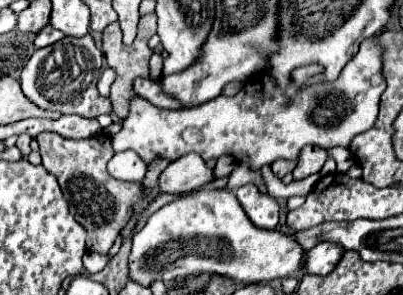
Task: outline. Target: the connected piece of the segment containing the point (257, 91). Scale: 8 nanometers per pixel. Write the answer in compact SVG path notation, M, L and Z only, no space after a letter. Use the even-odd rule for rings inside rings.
M373 38L365 40L359 52L345 64L339 78L325 84L315 84L301 90L293 102L287 104L283 92L273 88L273 80L265 72L245 82L243 90L233 98L217 96L201 108L159 110L147 100L133 96L129 114L121 122L121 132L111 138L113 150L135 150L145 164L165 158L169 162L183 154L197 152L203 160L233 156L235 162L259 170L271 166L275 160L297 160L303 146L313 144L321 148L349 146L349 140L369 130L379 112L379 98L385 90L381 76L381 46ZM331 116L329 122L321 118Z

